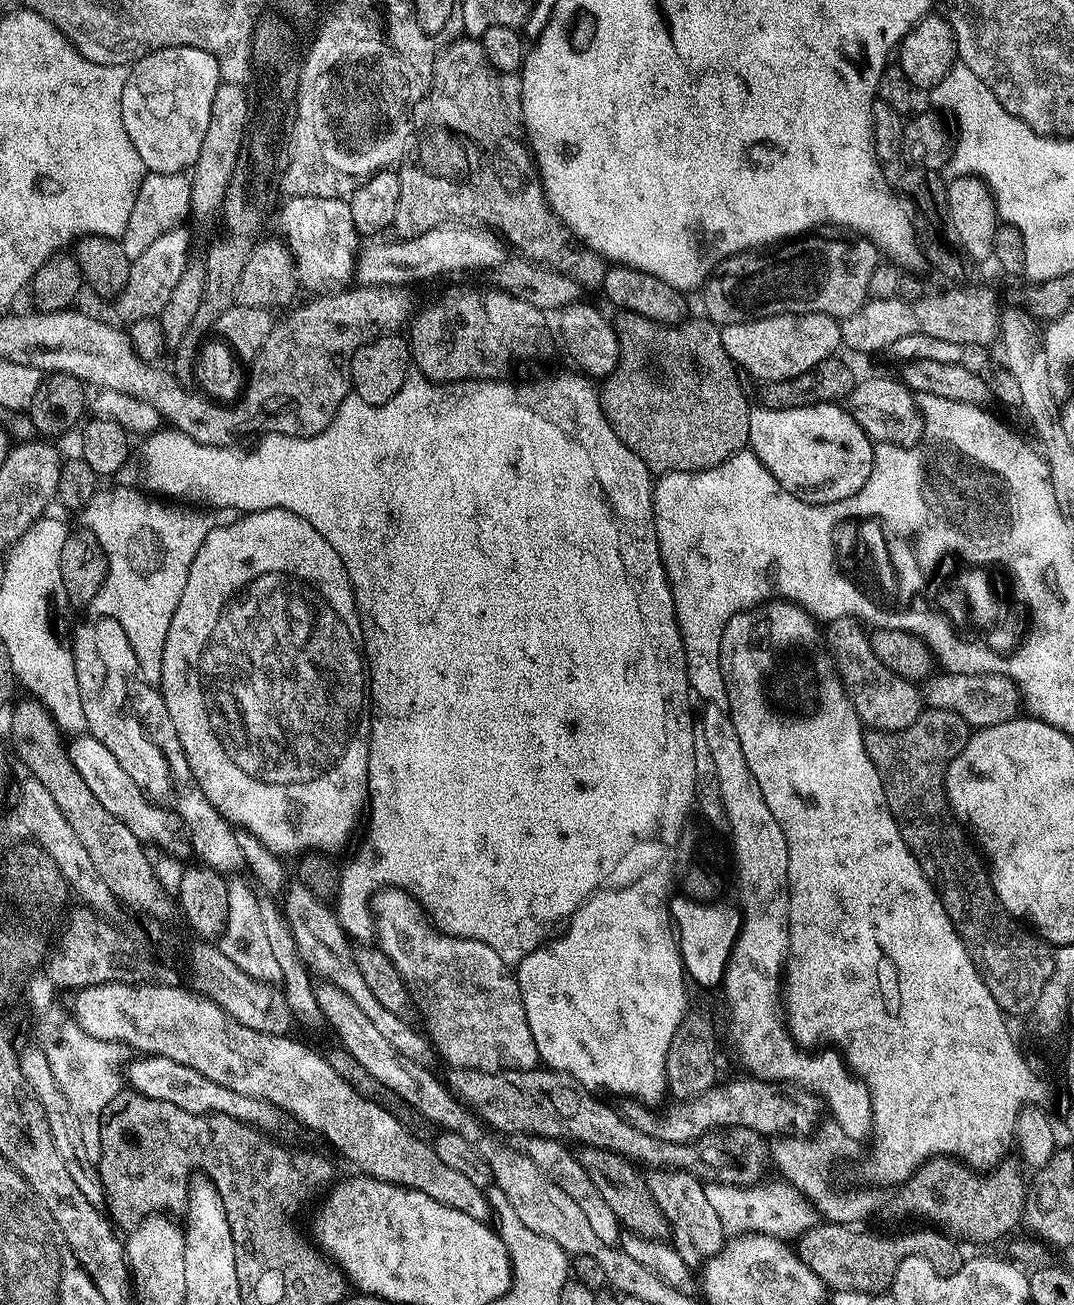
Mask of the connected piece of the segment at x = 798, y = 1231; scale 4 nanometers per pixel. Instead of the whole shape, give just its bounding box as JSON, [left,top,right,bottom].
[705,1178,820,1240]

